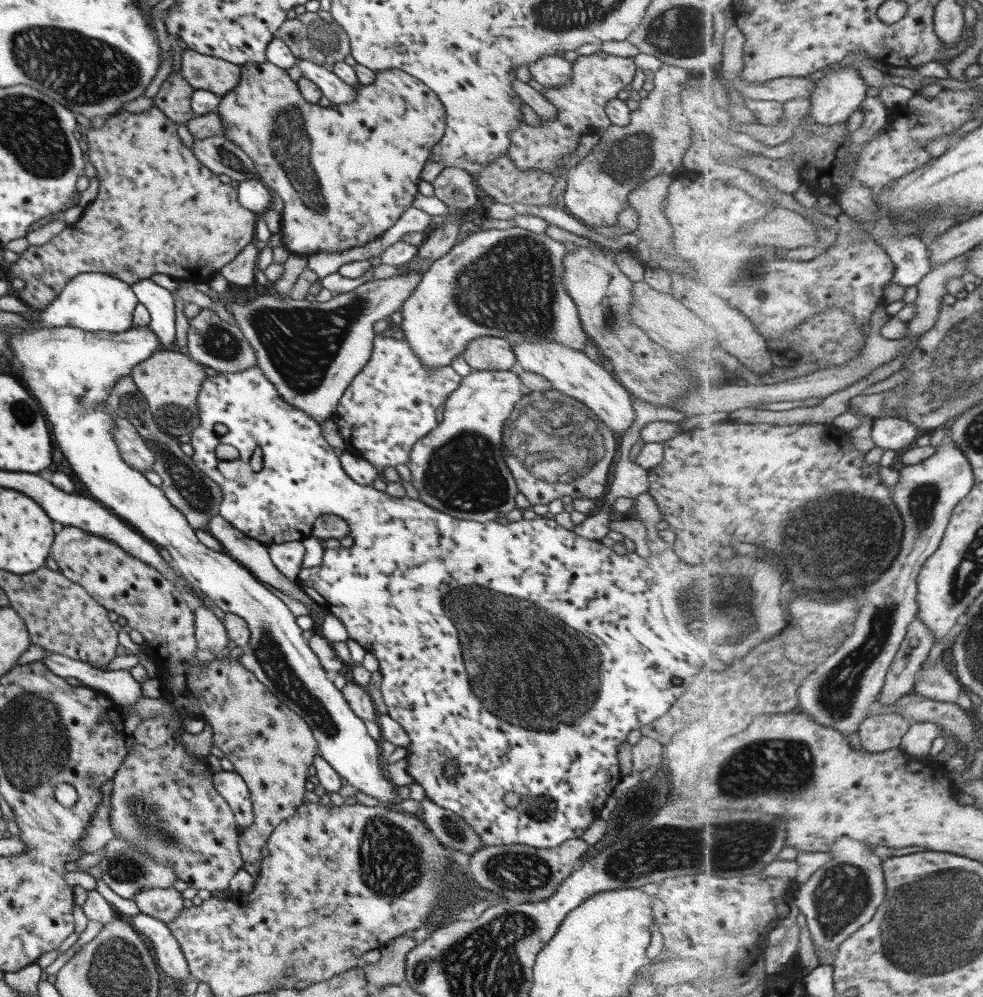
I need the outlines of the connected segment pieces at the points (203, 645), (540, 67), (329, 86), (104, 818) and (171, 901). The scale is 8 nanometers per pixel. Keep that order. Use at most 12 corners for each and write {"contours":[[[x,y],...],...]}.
{"contours":[[[208,607],[195,616],[197,648],[215,657],[228,646],[222,621]],[[561,55],[543,56],[528,66],[544,87],[571,82],[572,64]],[[297,59],[303,76],[332,105],[353,102],[356,89],[322,65]],[[111,804],[98,805],[84,836],[83,852],[99,852],[115,837],[109,819]],[[143,888],[134,898],[140,912],[170,922],[184,908],[182,893]]]}

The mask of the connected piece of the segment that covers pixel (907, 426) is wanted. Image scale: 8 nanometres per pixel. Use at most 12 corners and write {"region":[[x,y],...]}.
{"region":[[902,416],[876,419],[876,446],[894,451],[914,444],[921,429]]}

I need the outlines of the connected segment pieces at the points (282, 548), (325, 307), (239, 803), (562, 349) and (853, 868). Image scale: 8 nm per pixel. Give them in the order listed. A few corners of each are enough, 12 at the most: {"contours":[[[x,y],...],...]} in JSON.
{"contours":[[[296,540],[268,545],[277,569],[295,581],[305,546]],[[422,275],[327,302],[219,295],[278,394],[322,424]],[[235,770],[213,773],[242,832],[254,822],[252,797]],[[514,342],[524,370],[585,404],[620,436],[632,395],[600,363],[557,342]],[[841,838],[796,892],[817,952],[875,918],[889,886],[874,846]]]}

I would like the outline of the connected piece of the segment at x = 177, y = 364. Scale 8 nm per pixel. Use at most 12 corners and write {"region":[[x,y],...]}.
{"region":[[179,350],[132,368],[154,420],[173,437],[199,425],[203,365]]}

